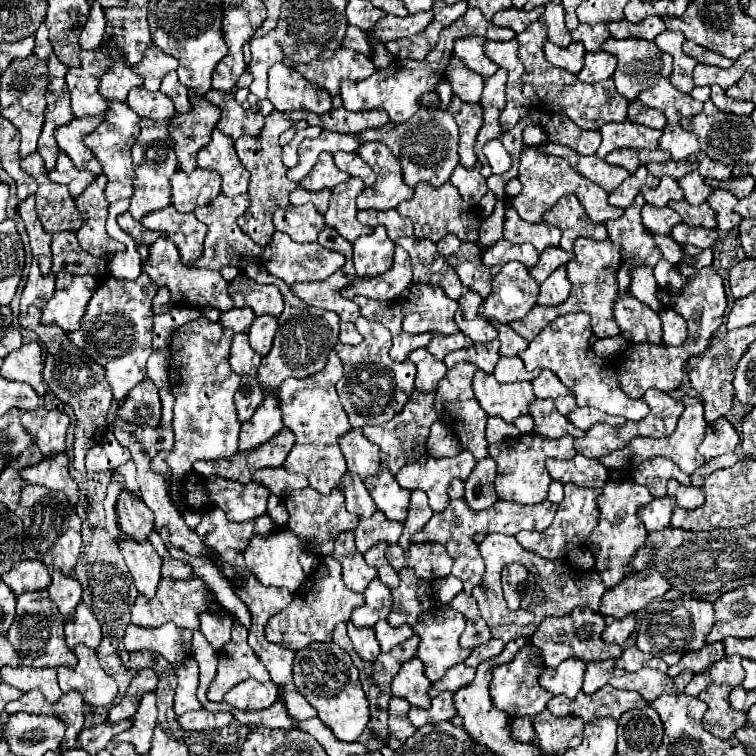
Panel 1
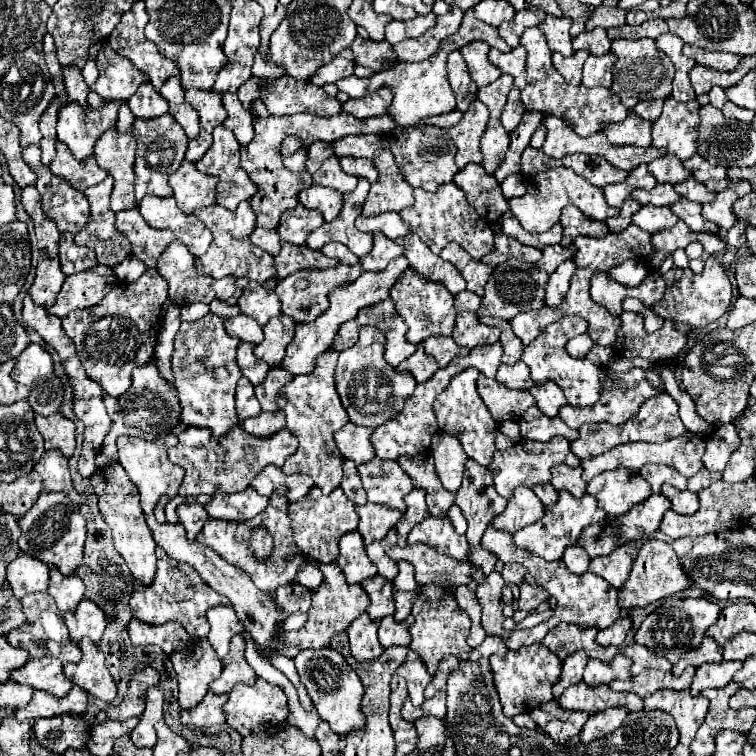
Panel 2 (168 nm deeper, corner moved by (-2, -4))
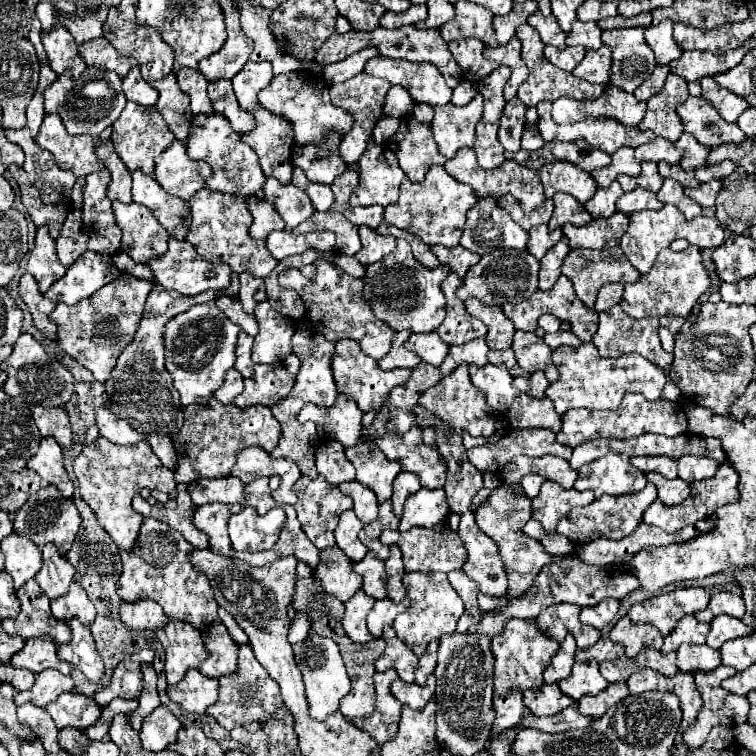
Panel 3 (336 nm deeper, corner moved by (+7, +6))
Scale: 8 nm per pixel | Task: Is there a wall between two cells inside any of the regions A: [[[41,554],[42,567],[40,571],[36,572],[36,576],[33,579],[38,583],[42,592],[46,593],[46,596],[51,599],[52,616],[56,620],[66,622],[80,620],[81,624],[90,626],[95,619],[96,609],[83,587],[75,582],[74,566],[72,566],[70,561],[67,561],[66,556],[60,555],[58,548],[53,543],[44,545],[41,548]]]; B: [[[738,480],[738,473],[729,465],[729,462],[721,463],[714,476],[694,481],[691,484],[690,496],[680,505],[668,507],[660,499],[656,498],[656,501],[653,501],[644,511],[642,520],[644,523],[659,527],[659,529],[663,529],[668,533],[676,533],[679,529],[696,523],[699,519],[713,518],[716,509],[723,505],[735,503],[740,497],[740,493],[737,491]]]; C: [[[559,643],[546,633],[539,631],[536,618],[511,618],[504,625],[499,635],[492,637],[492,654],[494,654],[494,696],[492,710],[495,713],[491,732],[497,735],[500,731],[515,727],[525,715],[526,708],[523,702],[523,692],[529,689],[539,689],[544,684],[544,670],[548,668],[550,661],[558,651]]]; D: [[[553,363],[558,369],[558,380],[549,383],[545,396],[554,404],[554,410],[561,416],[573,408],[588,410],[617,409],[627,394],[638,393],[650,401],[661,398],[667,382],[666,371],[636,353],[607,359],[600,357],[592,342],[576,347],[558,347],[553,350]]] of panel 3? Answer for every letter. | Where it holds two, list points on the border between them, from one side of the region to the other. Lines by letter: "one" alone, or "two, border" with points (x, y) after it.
A: two, border (74, 582), (68, 586), (68, 590), (64, 594), (51, 600)
B: one
C: two, border (522, 692), (515, 689), (494, 695)
D: one

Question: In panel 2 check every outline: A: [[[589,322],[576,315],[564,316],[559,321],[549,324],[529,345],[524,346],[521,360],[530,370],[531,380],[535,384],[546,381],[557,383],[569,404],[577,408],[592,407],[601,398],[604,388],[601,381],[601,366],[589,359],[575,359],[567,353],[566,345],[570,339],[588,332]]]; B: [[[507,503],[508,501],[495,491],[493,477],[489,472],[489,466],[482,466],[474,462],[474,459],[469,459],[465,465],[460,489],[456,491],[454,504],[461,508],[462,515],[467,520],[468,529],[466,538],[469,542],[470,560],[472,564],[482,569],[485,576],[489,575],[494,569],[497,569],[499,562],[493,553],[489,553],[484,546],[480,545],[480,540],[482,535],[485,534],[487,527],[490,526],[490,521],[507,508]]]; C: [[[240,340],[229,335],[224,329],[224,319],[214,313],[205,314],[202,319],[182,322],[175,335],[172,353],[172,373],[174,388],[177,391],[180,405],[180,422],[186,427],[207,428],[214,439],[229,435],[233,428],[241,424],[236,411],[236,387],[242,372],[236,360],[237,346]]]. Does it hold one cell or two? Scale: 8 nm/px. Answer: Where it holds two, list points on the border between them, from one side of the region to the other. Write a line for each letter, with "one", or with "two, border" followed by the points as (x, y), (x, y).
A: one
B: one
C: one

